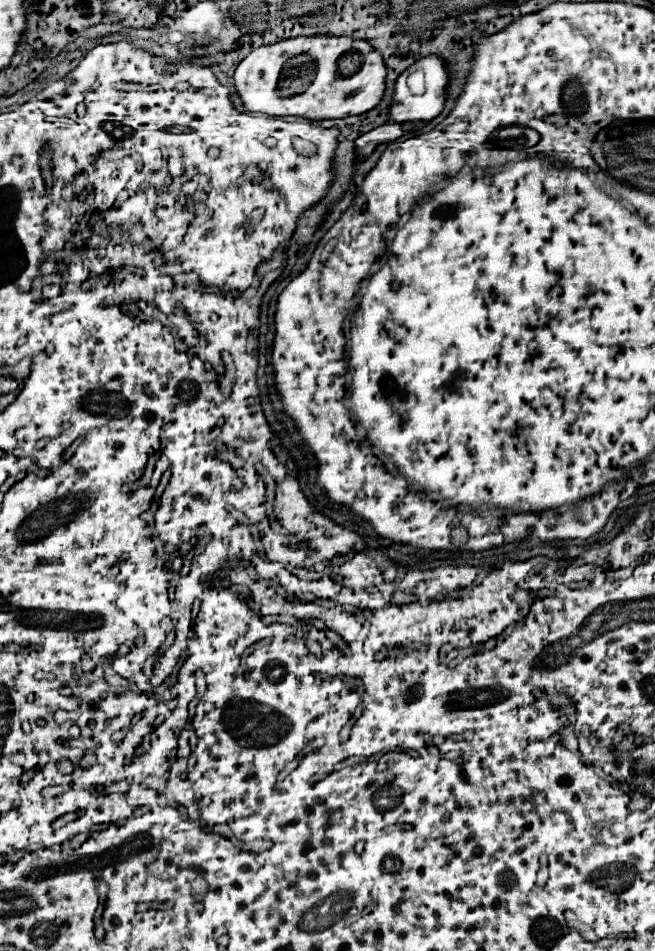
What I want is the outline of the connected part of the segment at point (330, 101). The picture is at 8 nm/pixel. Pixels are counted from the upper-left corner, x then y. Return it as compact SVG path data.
M326 34L290 38L252 50L236 68L234 86L248 112L262 112L270 116L304 116L308 120L344 118L350 114L364 114L380 104L386 90L386 64L382 54L364 38L338 38Z

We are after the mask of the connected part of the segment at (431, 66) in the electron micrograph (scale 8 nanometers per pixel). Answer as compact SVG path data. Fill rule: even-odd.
M440 56L420 58L412 68L408 68L398 80L394 88L394 102L390 106L392 122L418 122L436 118L446 104L446 88L450 84L450 72ZM416 68L422 68L426 74L426 92L416 96L410 92L406 78Z

